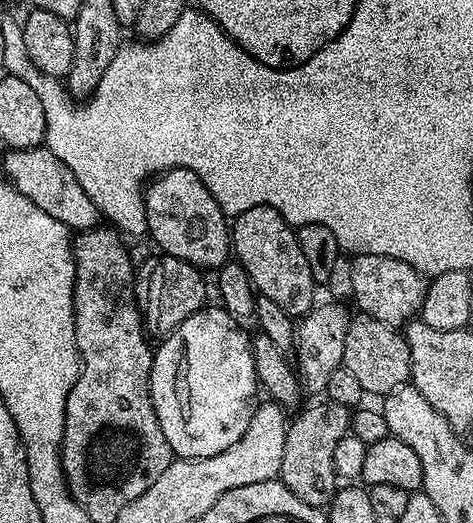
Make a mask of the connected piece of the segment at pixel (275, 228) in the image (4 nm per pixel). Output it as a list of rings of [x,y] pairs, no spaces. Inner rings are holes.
[[[257,205],[234,216],[229,230],[234,258],[239,258],[239,263],[243,266],[240,267],[242,274],[250,277],[256,292],[269,297],[273,305],[281,305],[281,309],[285,309],[285,313],[292,317],[302,317],[310,313],[317,303],[317,284],[313,273],[309,273],[305,253],[301,253],[296,228],[285,222],[277,209]]]

